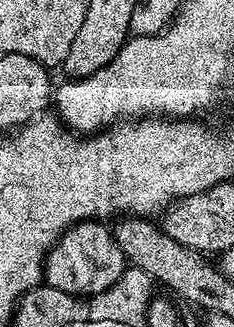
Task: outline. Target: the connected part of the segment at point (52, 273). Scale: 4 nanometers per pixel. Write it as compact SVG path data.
M82 220L52 246L43 266L43 275L46 287L56 288L70 296L96 296L119 281L124 267L125 261L114 231L106 223Z

